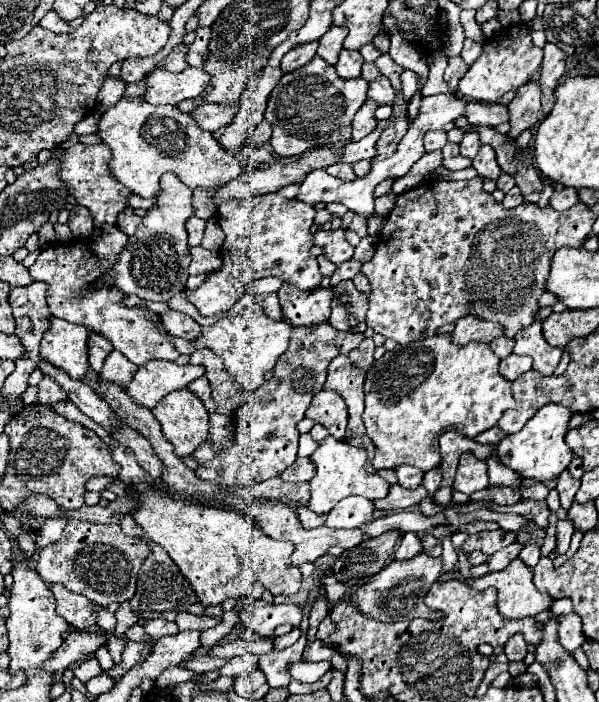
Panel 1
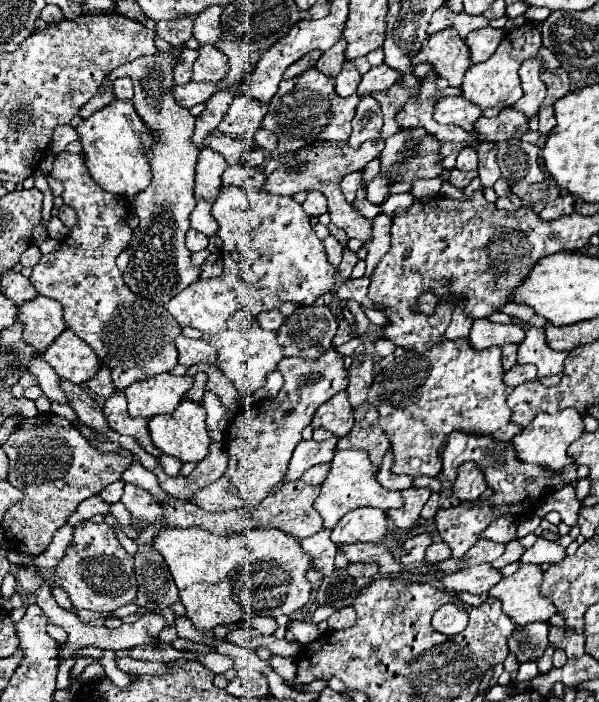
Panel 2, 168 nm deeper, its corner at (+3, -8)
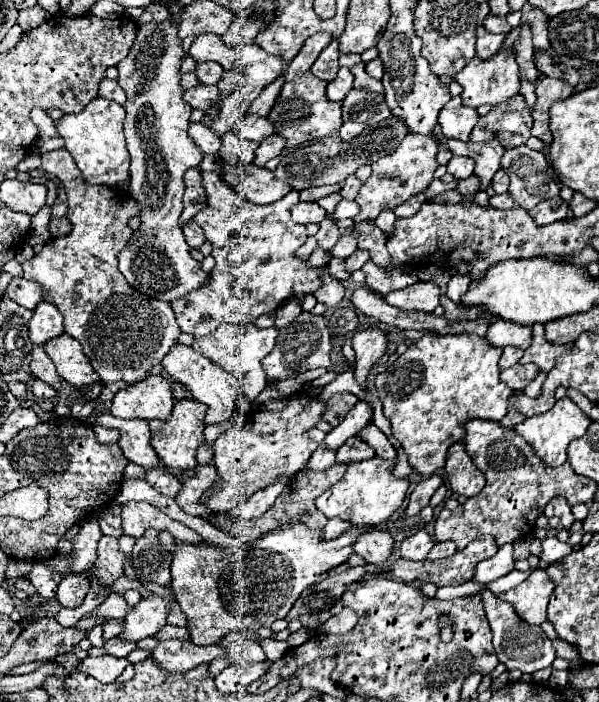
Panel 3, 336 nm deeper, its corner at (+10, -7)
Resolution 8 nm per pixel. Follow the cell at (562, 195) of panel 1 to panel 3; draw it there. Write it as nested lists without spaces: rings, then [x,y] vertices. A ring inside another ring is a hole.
[[[556,196],[550,200],[542,200],[538,206],[534,206],[530,210],[530,216],[534,218],[536,224],[550,224],[556,220],[564,220],[566,212],[568,212],[568,202]]]

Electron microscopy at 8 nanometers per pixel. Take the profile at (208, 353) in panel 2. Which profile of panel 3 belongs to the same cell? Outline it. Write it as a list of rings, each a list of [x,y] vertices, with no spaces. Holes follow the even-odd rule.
[[[176,342],[172,346],[172,350],[164,356],[162,366],[164,366],[164,370],[176,382],[182,382],[192,392],[192,396],[196,400],[200,400],[200,402],[204,402],[208,406],[206,424],[216,424],[216,422],[228,420],[234,414],[234,410],[236,410],[236,398],[240,394],[240,386],[238,386],[238,382],[234,380],[232,374],[228,374],[226,370],[222,370],[220,366],[216,366],[214,362],[210,362],[210,358],[206,358],[204,354],[194,352],[192,346]]]

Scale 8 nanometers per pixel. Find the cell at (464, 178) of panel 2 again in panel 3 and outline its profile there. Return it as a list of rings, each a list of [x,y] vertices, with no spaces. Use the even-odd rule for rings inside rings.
[[[472,174],[470,178],[466,180],[456,180],[456,190],[462,194],[462,196],[472,196],[480,186],[480,180]]]

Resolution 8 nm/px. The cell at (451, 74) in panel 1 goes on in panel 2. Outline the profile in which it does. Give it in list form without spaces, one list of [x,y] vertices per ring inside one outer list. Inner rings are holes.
[[[453,27],[433,33],[417,57],[425,57],[425,63],[435,67],[451,87],[461,87],[463,75],[471,65],[469,47]]]

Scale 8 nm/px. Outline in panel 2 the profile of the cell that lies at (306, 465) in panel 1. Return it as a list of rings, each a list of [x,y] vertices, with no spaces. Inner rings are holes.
[[[325,463],[325,465],[317,465],[317,467],[311,467],[309,471],[305,471],[303,481],[309,483],[309,485],[321,485],[321,483],[325,481],[327,473],[329,473],[329,463]]]

